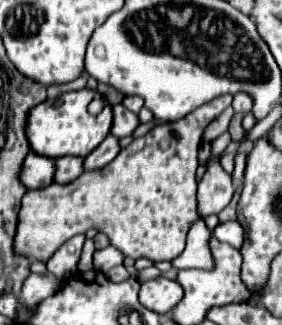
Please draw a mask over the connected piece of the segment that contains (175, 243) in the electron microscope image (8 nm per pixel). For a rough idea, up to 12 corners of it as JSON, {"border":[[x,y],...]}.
{"border":[[224,94],[122,148],[108,168],[28,190],[16,252],[46,262],[96,228],[174,260]]}

